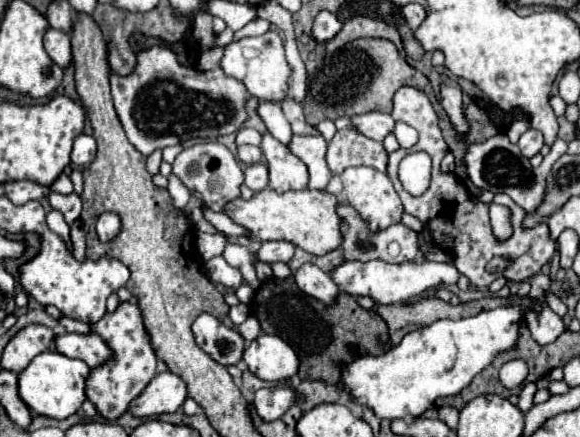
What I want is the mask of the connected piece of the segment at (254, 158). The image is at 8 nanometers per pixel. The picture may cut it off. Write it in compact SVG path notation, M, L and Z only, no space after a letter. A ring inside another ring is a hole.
M238 146L238 158L244 164L256 164L262 158L262 150L258 146Z

